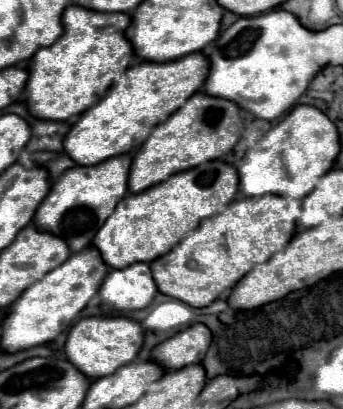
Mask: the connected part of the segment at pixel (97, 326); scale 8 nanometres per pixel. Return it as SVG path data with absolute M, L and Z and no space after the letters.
M82 318L74 324L67 334L64 352L66 358L82 372L88 380L114 374L120 366L130 364L142 348L142 326L128 318Z

